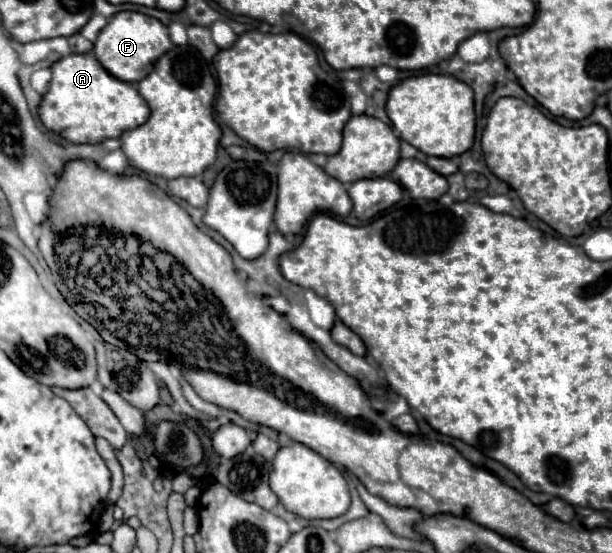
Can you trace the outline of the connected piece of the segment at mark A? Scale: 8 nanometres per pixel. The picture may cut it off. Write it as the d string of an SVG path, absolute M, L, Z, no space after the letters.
M91 52L69 54L53 62L51 74L49 90L39 104L39 118L47 130L73 144L97 144L105 138L119 138L121 132L137 128L149 118L149 106L137 88L105 72Z

